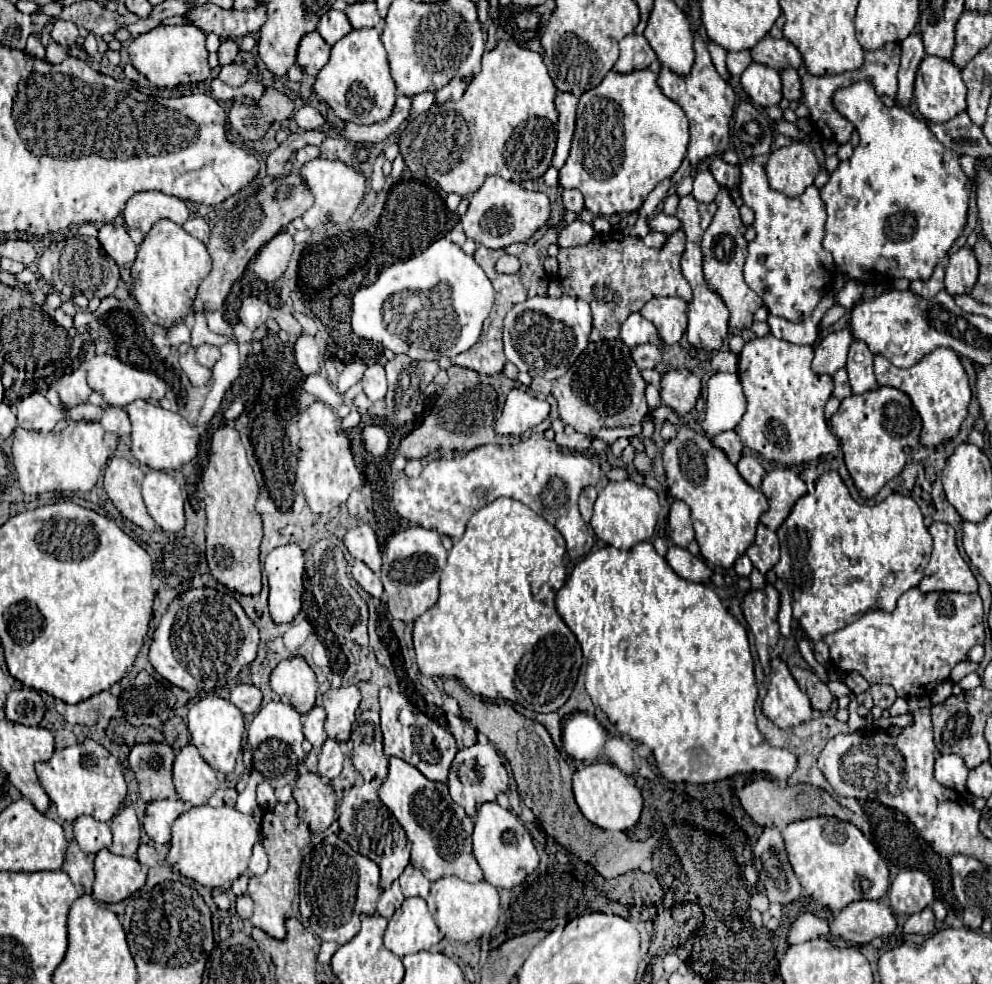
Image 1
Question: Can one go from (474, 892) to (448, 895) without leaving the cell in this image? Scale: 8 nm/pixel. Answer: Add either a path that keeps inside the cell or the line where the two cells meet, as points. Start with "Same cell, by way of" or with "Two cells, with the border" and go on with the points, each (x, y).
Same cell, by way of (461, 890)

